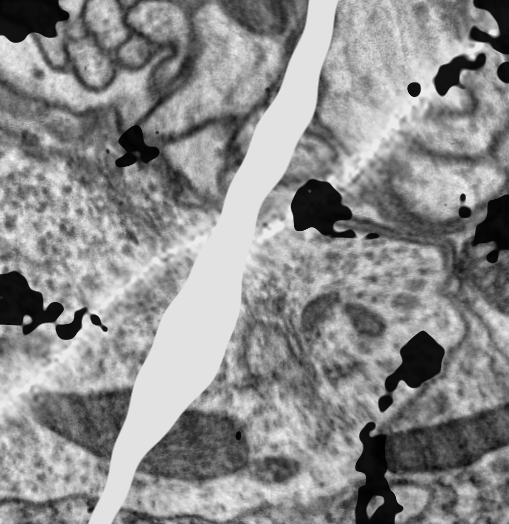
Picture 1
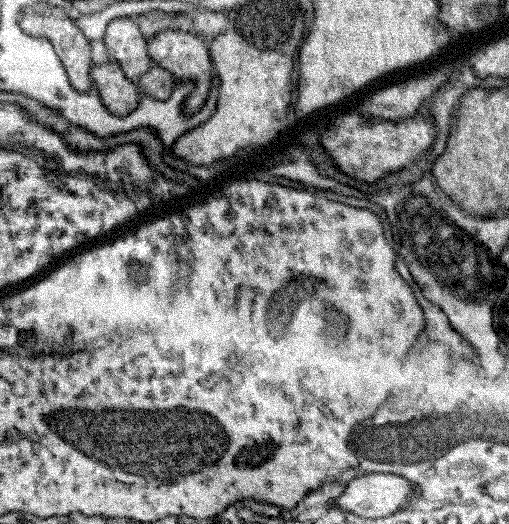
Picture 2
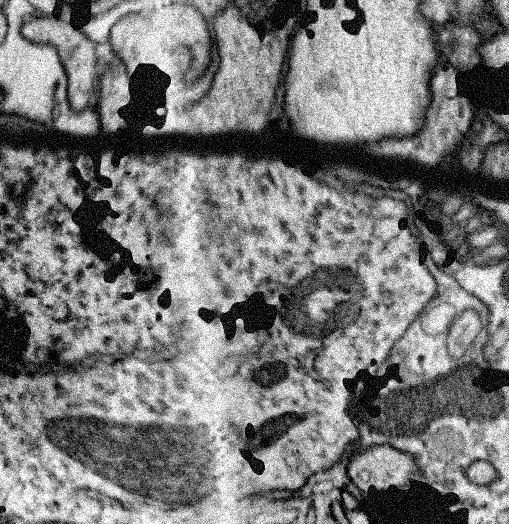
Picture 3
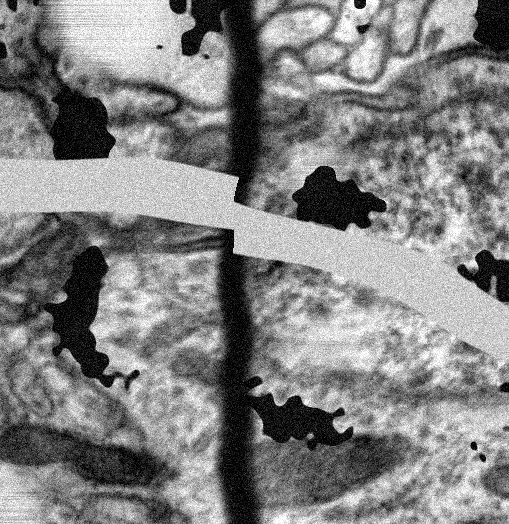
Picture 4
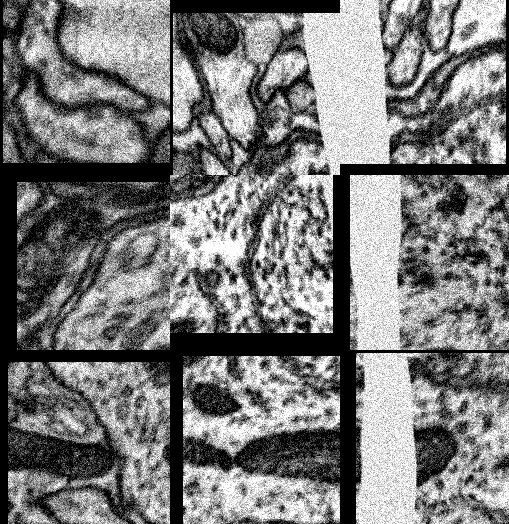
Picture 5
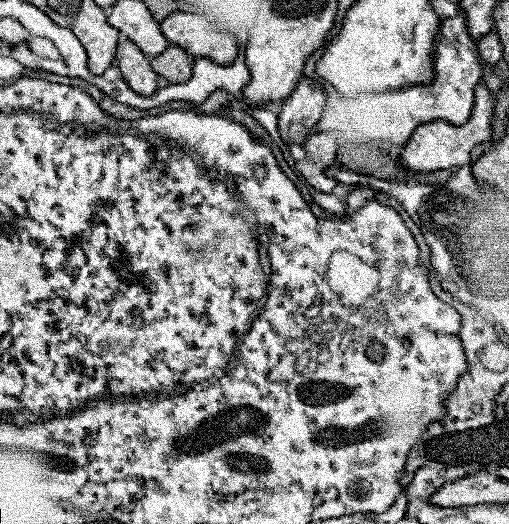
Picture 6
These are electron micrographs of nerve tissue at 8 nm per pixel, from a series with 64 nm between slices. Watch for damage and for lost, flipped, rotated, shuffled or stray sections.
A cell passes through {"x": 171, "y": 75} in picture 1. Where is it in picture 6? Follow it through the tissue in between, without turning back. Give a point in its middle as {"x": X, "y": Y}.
{"x": 193, "y": 33}

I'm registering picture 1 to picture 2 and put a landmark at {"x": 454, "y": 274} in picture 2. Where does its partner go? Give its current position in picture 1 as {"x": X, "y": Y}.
{"x": 507, "y": 290}

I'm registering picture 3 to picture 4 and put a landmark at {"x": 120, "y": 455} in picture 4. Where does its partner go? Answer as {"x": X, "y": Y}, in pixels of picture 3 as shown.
{"x": 397, "y": 400}

